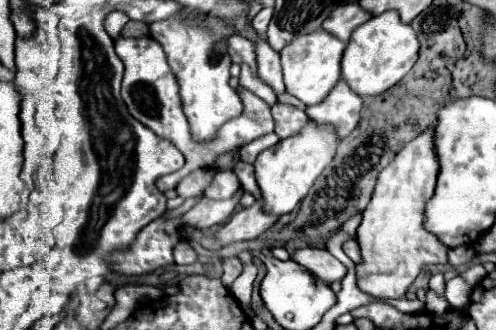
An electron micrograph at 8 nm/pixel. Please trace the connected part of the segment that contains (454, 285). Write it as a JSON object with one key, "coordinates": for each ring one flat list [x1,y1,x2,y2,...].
{"coordinates":[[459,275,446,282,444,297,448,303,466,303,472,293,472,285]]}

